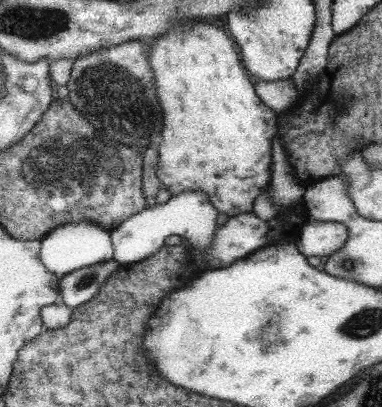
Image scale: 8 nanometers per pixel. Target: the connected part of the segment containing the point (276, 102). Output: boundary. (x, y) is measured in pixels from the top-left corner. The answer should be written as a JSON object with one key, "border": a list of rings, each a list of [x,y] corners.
{"border":[[[291,78],[279,81],[258,80],[256,81],[256,94],[277,114],[285,112],[298,97],[298,91]]]}

